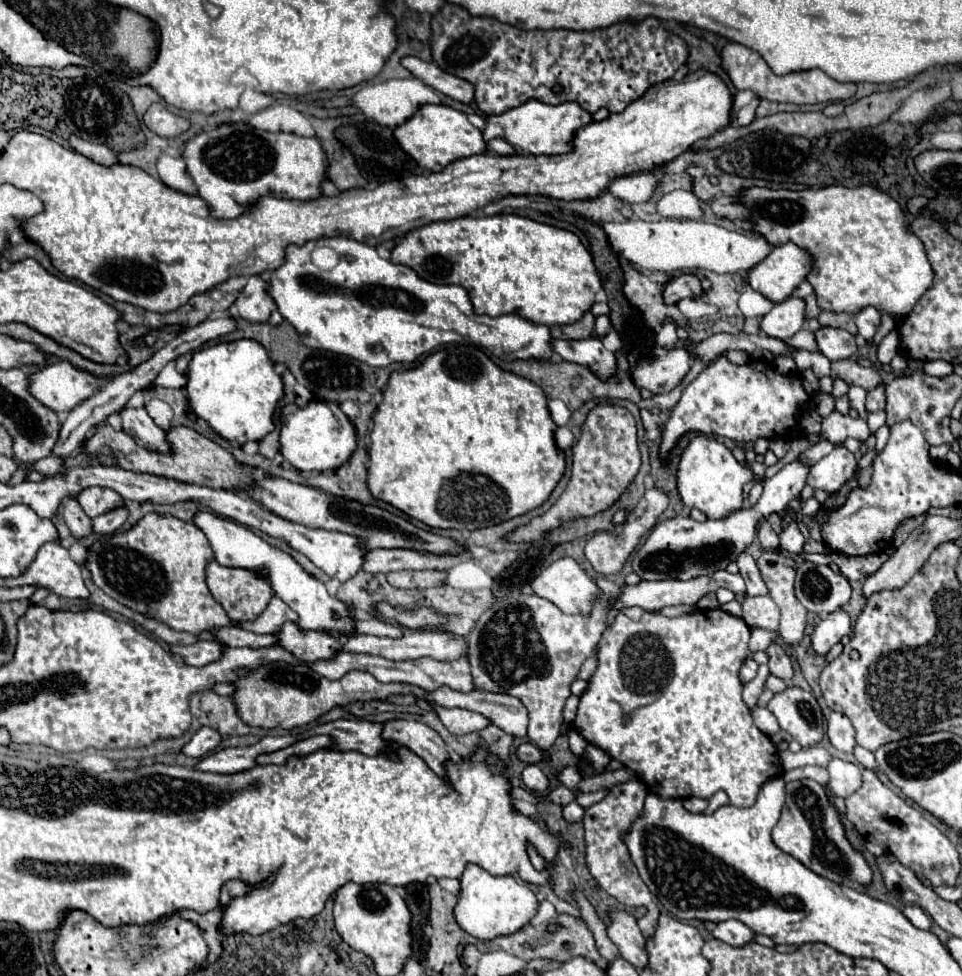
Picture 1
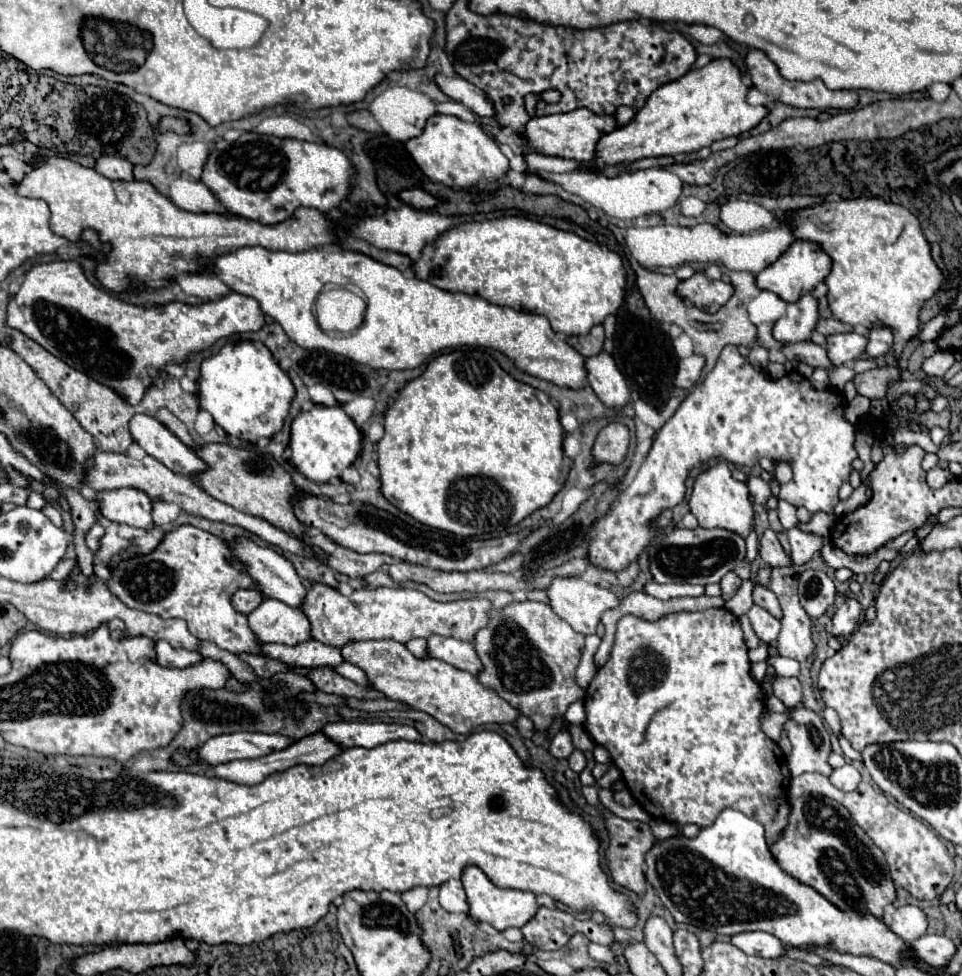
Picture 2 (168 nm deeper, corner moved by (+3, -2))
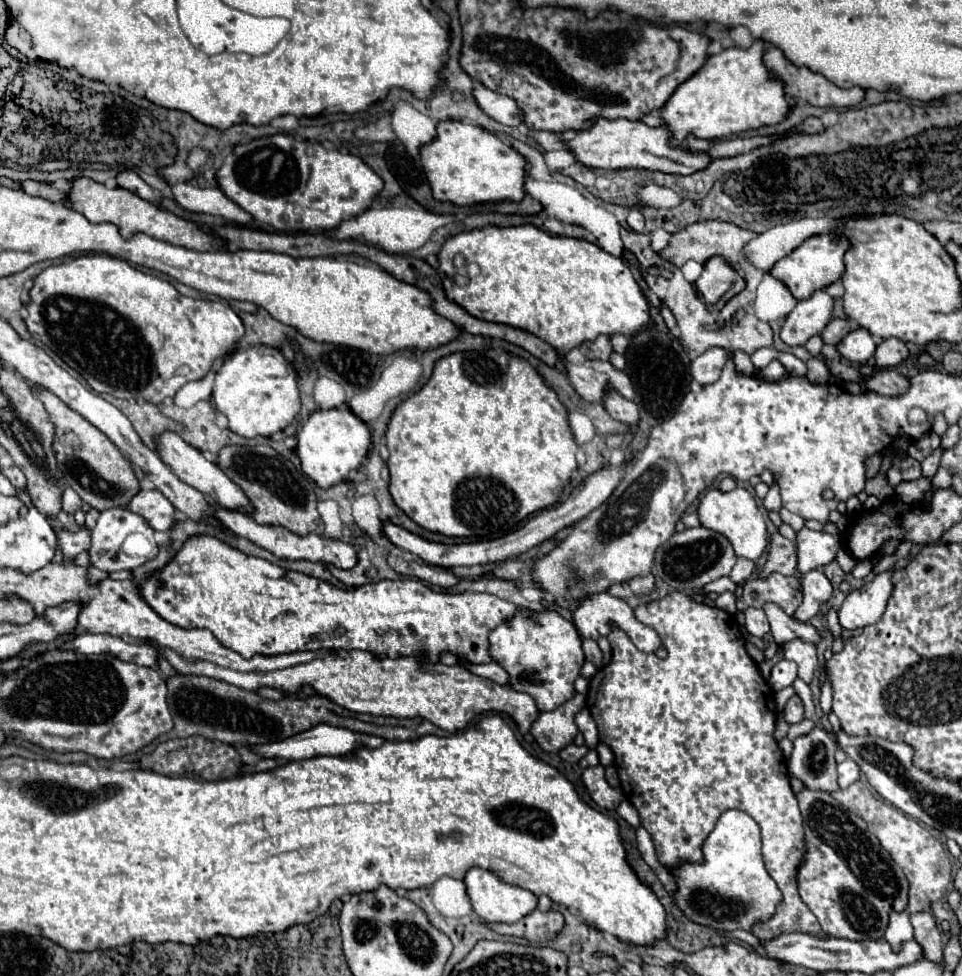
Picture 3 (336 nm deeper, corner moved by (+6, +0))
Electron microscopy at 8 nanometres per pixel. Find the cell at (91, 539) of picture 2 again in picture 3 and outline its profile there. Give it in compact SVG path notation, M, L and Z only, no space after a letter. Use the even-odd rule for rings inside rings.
M81 527L75 533L59 531L57 539L59 539L59 547L61 547L65 559L73 559L77 553L89 549L89 529L87 527Z

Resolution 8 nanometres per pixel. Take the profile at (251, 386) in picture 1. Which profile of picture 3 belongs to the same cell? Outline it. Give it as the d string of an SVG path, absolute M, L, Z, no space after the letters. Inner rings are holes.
M253 345L229 355L215 371L213 401L219 413L229 419L229 429L241 437L273 435L283 431L299 413L299 389L295 369L285 361L279 349Z

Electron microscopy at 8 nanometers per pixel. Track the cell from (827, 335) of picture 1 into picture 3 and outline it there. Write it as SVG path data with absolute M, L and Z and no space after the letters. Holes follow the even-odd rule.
M859 327L841 339L841 345L837 345L837 351L841 357L853 363L865 363L875 353L875 341L867 329Z

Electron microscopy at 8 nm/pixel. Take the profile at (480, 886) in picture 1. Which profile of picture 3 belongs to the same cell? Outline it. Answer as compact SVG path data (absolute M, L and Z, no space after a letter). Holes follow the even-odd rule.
M481 867L469 869L463 881L467 885L467 895L471 899L473 911L483 921L489 921L489 923L517 923L521 917L529 915L537 907L537 897L531 891L521 889L521 887L515 887L515 885L501 883L495 873L485 871Z

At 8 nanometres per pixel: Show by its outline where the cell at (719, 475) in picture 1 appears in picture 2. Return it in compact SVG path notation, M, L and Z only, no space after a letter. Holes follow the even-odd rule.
M718 463L716 467L710 467L706 473L702 473L696 479L688 505L690 505L690 511L696 515L700 527L704 529L724 527L746 539L750 531L754 529L754 505L750 503L748 497L750 493L748 493L746 483L736 481L726 463Z

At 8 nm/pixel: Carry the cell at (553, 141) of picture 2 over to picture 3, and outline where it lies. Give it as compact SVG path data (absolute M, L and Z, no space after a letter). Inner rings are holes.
M595 119L587 129L575 131L573 139L567 139L565 145L575 155L579 163L591 169L649 169L649 171L663 171L663 173L679 173L679 175L691 175L703 167L709 165L709 155L703 151L689 151L689 149L675 149L669 145L669 133L663 127L647 127L641 121L629 121L629 119Z

